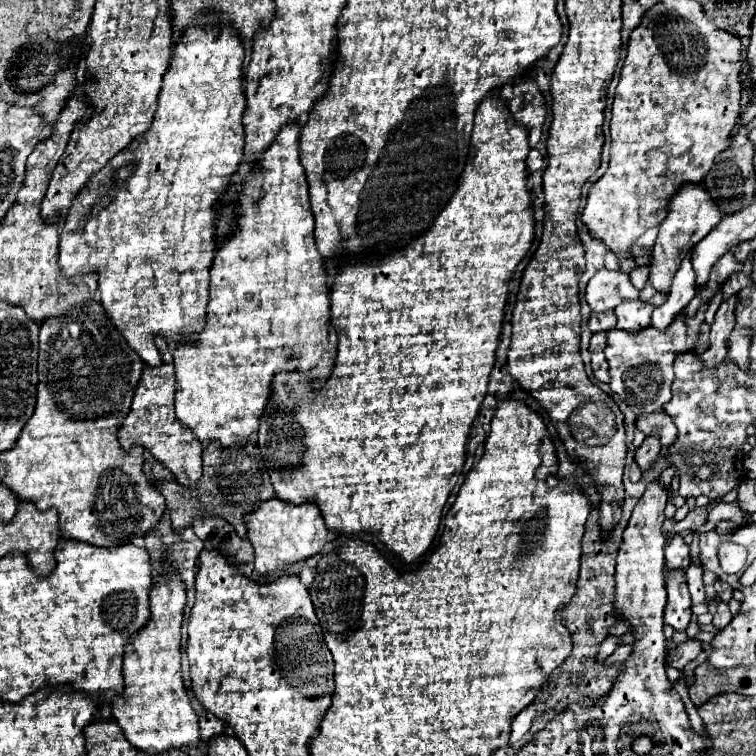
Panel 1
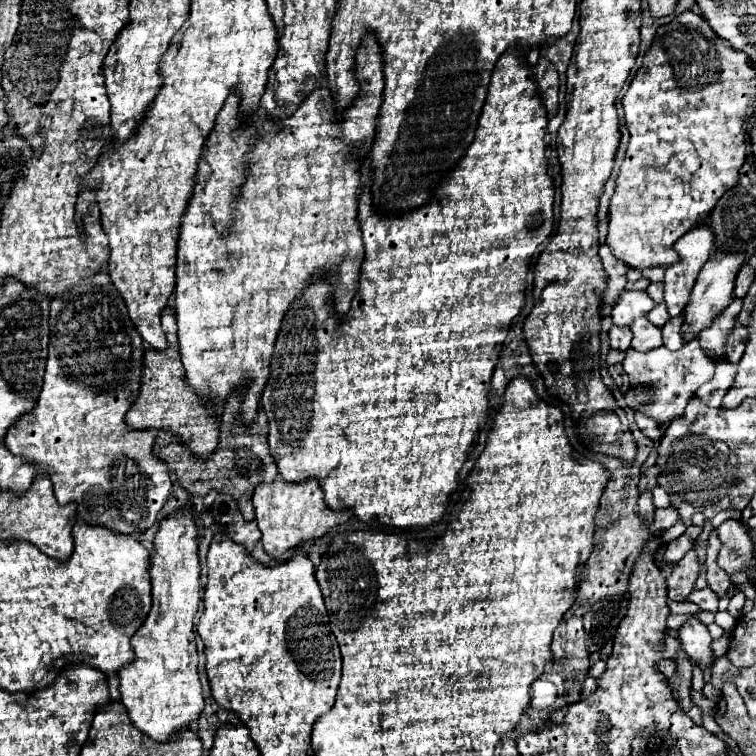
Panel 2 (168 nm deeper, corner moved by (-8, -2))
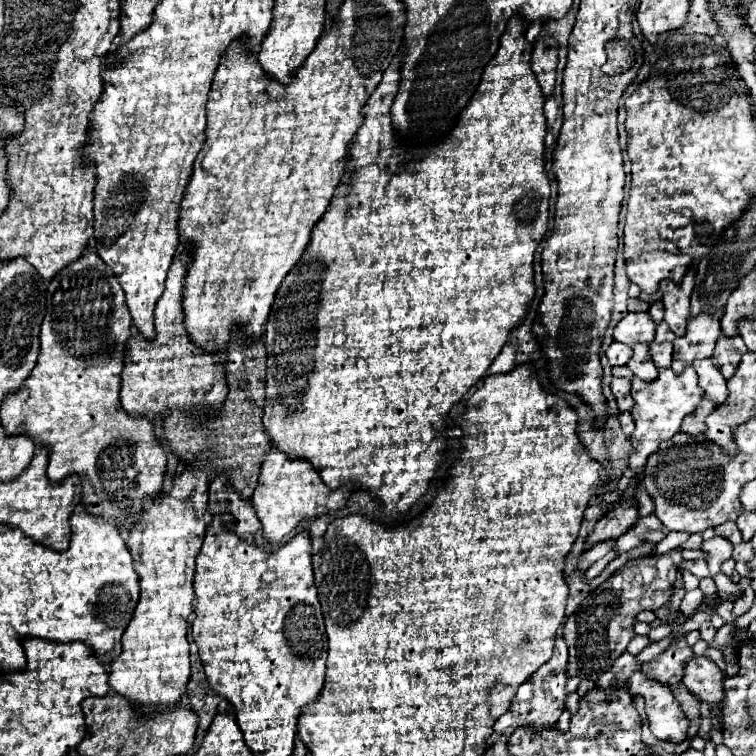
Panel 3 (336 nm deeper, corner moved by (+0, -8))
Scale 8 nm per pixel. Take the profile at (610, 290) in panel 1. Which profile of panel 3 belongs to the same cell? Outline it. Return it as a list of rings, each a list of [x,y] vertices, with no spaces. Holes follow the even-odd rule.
[[[629,312],[615,326],[613,338],[627,346],[635,346],[639,342],[651,344],[655,338],[655,322],[645,312]]]

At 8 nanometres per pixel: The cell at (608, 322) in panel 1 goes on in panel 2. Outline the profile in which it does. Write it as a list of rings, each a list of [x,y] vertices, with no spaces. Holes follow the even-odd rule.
[[[613,326],[609,330],[609,344],[611,348],[617,348],[617,350],[627,350],[631,346],[631,330],[627,326]]]

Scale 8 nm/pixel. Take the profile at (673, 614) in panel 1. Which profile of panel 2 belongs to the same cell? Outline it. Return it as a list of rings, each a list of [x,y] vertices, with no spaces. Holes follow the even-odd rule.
[[[693,614],[687,622],[681,624],[679,632],[679,640],[685,648],[685,654],[697,662],[701,668],[705,668],[707,664],[711,664],[711,636],[707,626],[697,618],[697,614]]]

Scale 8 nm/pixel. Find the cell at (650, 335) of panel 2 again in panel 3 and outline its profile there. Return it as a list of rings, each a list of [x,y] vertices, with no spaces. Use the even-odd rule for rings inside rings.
[[[637,344],[637,348],[633,348],[633,358],[629,360],[627,366],[643,382],[653,382],[659,376],[659,370],[649,360],[649,346],[647,344]]]

